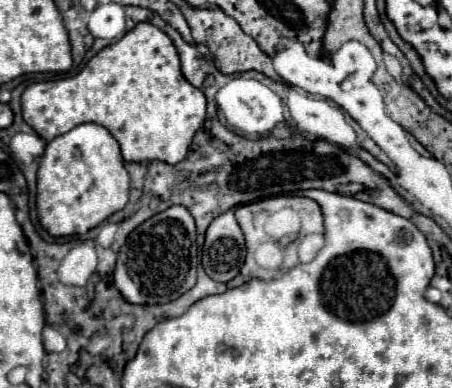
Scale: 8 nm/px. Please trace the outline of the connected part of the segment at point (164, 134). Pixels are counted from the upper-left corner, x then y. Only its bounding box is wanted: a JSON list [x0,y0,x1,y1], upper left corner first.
[22,21,206,165]

